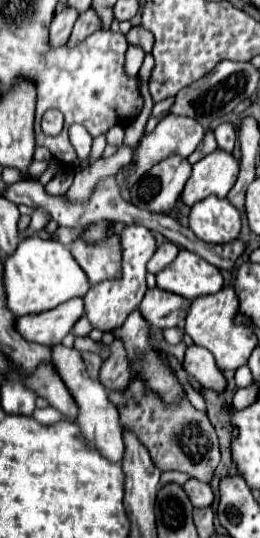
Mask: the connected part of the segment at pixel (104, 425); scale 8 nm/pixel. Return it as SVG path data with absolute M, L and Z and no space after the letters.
M55 344L51 346L51 360L59 370L59 376L63 378L63 382L67 384L67 388L71 390L77 406L79 406L79 418L77 418L77 426L83 432L83 436L99 450L99 454L103 454L103 458L111 460L111 462L121 462L123 454L125 454L125 442L123 442L123 428L119 424L119 414L117 408L107 400L107 390L101 382L93 382L83 366L83 356L79 350L75 348L67 348L63 344Z

